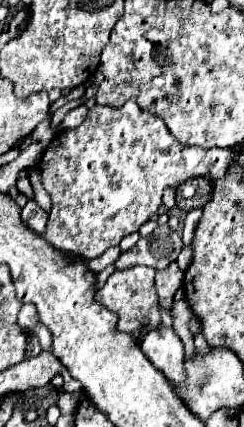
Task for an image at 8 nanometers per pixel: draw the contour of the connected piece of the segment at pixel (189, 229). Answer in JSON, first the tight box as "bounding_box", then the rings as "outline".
{"bounding_box":[182,208,202,248],"outline":[[[197,208],[187,213],[184,220],[184,228],[182,232],[182,241],[184,248],[190,245],[191,239],[194,236],[196,226],[202,216],[202,209]]]}

